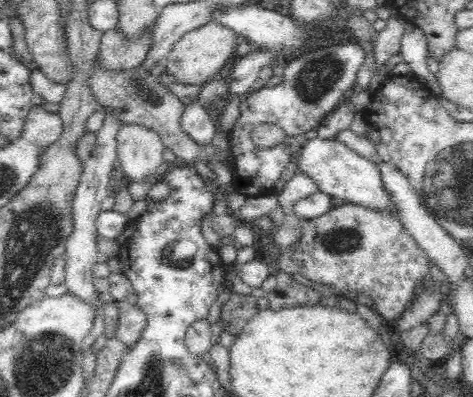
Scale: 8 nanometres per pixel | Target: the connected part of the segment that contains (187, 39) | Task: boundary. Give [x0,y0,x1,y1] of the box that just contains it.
[163,22,241,84]

